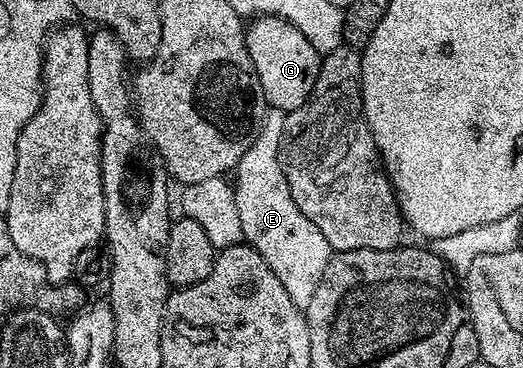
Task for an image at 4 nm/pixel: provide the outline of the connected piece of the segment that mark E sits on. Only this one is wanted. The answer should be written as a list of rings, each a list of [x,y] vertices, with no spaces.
[[[270,109],[268,113],[266,118],[264,115],[260,119],[257,139],[236,164],[235,204],[242,221],[244,241],[253,246],[255,252],[263,256],[267,268],[279,276],[279,284],[283,284],[287,296],[291,296],[291,304],[304,308],[311,304],[311,296],[315,296],[315,288],[319,288],[319,280],[323,280],[323,272],[335,251],[323,232],[299,212],[299,204],[295,204],[295,196],[291,196],[291,188],[287,188],[287,176],[281,167],[281,137],[286,111]]]

